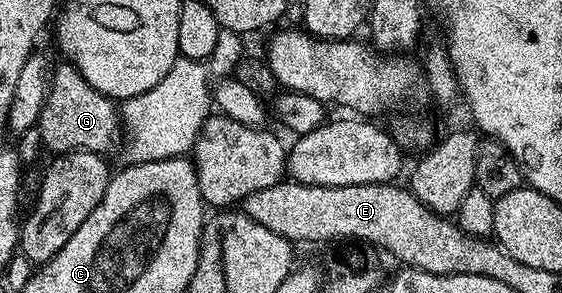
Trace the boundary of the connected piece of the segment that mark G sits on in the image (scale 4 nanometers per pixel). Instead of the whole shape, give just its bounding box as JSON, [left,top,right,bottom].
[37,63,120,154]

